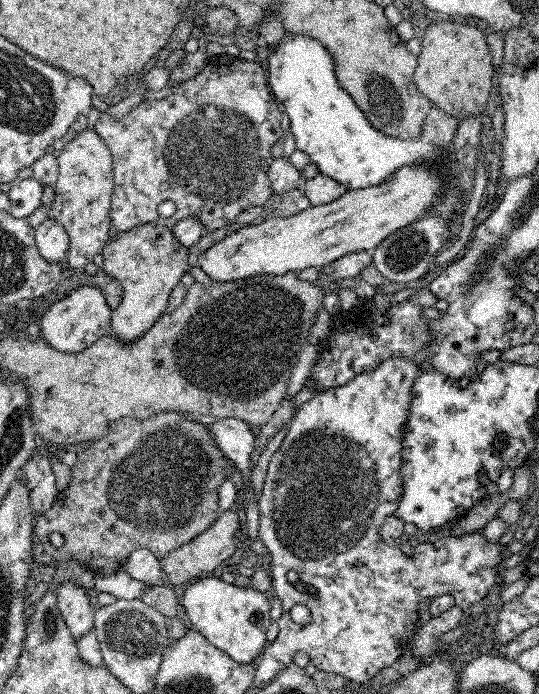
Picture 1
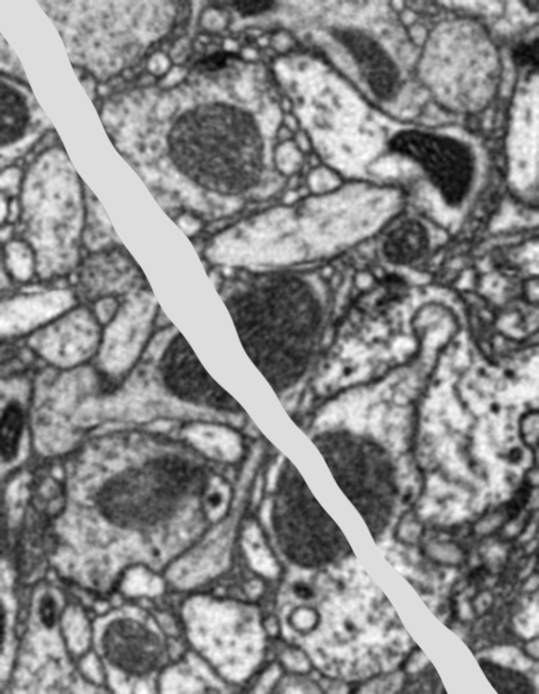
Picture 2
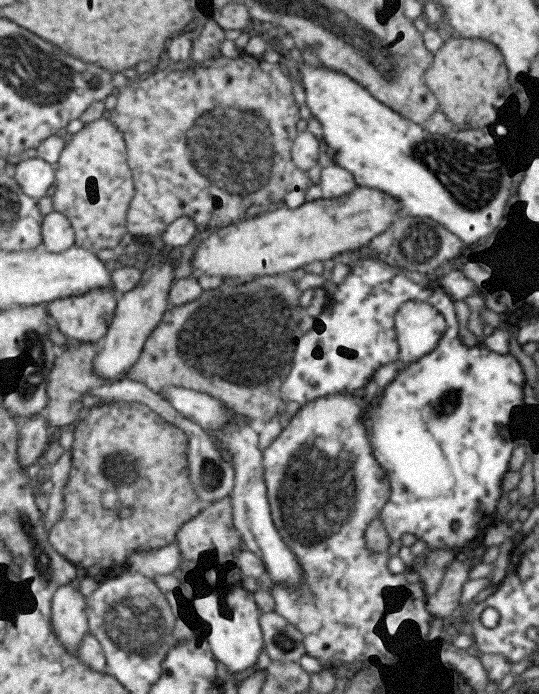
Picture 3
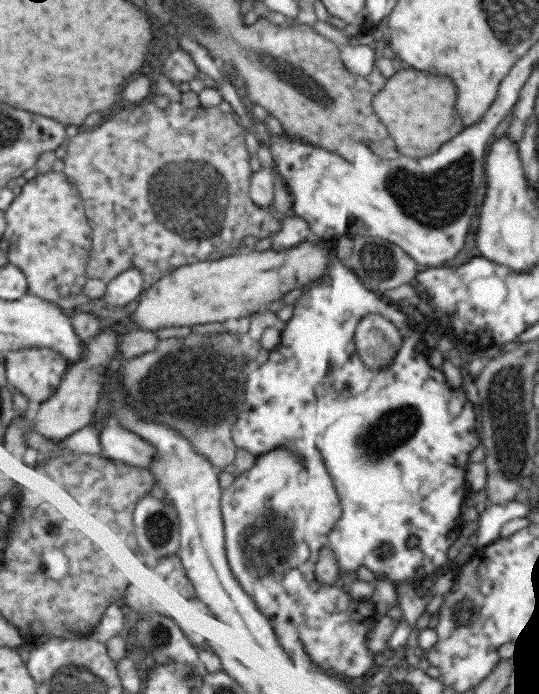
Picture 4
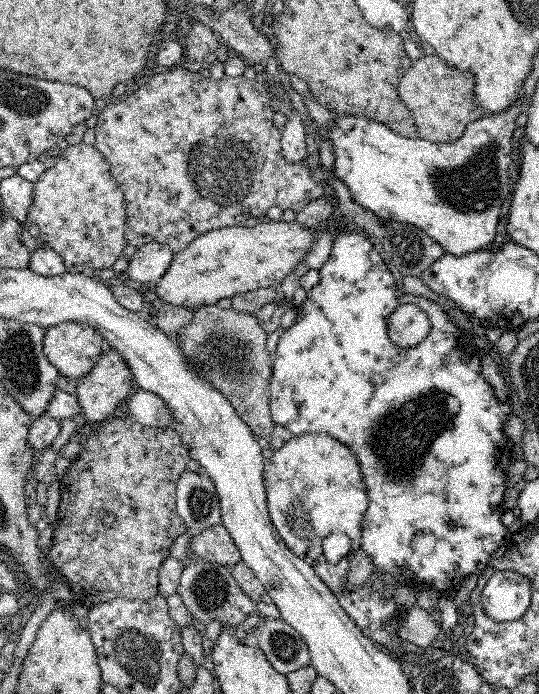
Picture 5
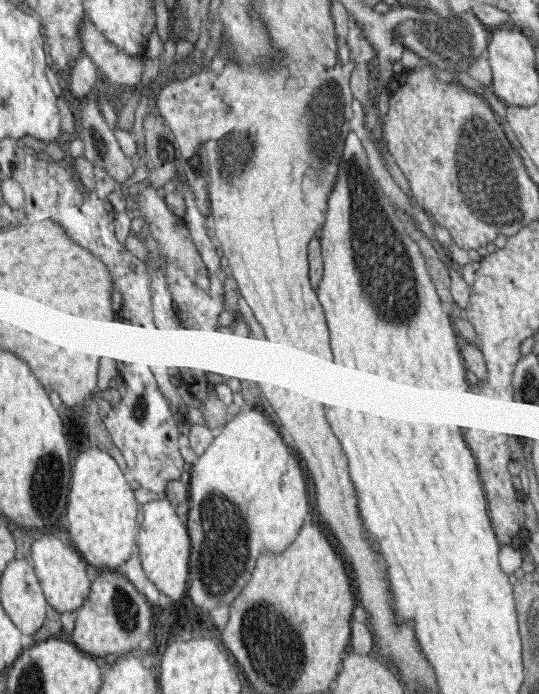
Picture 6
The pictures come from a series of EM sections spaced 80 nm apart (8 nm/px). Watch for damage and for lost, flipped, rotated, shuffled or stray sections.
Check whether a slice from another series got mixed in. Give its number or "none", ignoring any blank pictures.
6

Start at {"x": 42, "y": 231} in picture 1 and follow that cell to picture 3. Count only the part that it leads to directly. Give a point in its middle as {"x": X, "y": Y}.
{"x": 58, "y": 235}

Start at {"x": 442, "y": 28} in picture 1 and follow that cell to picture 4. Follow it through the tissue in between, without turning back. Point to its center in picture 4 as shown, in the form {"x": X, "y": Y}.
{"x": 418, "y": 108}

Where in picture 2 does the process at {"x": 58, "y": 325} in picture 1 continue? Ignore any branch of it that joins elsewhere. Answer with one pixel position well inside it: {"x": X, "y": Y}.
{"x": 72, "y": 339}

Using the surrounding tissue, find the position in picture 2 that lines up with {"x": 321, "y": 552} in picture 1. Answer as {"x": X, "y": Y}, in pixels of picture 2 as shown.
{"x": 326, "y": 557}

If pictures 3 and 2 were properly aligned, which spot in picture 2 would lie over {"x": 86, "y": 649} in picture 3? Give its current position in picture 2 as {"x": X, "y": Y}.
{"x": 90, "y": 676}

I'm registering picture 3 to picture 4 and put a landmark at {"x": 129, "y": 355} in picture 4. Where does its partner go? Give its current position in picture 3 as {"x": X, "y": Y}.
{"x": 175, "y": 309}

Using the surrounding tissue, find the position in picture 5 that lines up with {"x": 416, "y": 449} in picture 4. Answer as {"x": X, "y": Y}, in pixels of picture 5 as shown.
{"x": 454, "y": 433}

